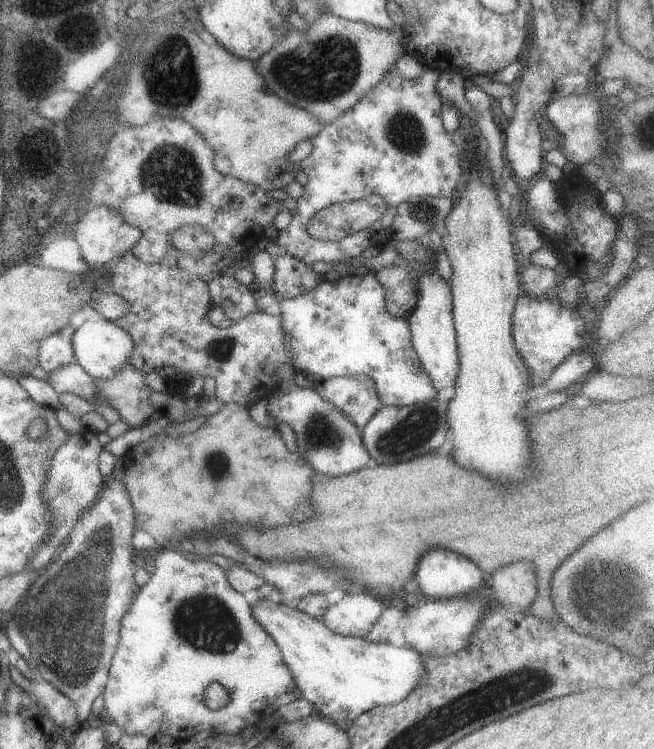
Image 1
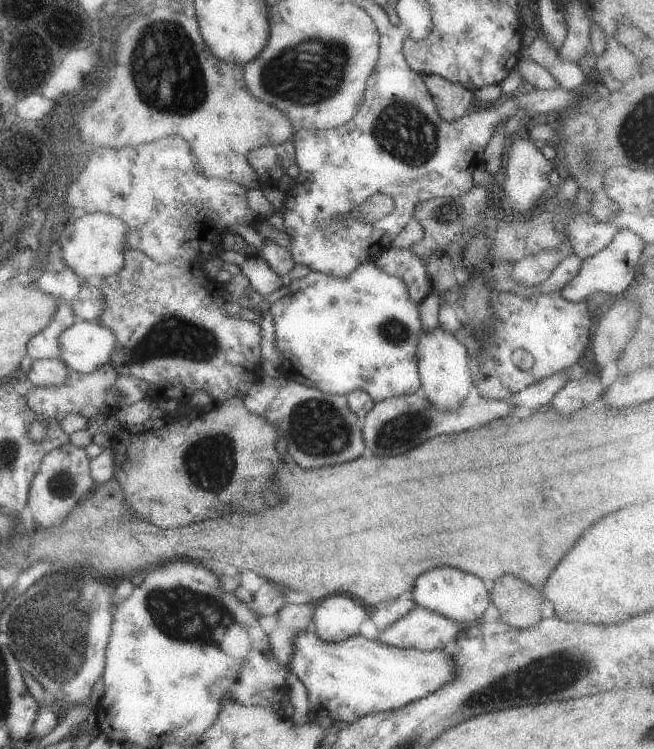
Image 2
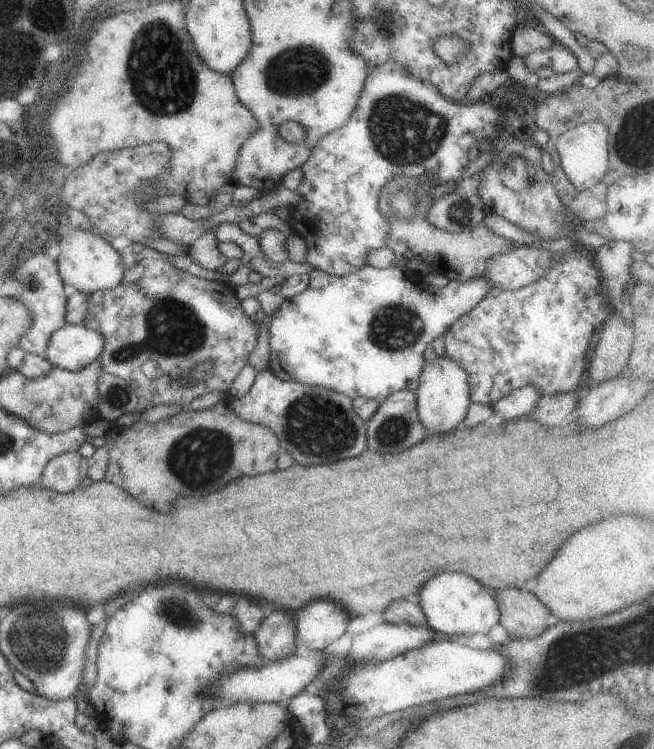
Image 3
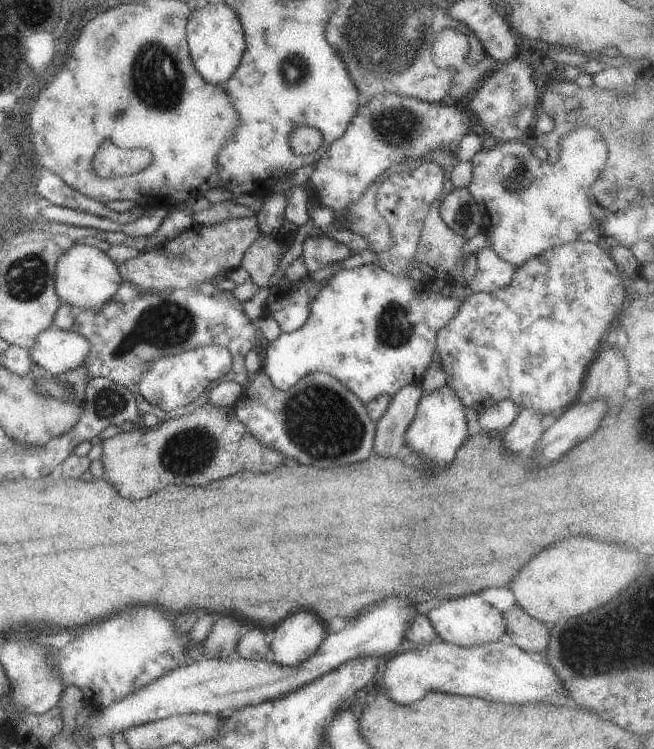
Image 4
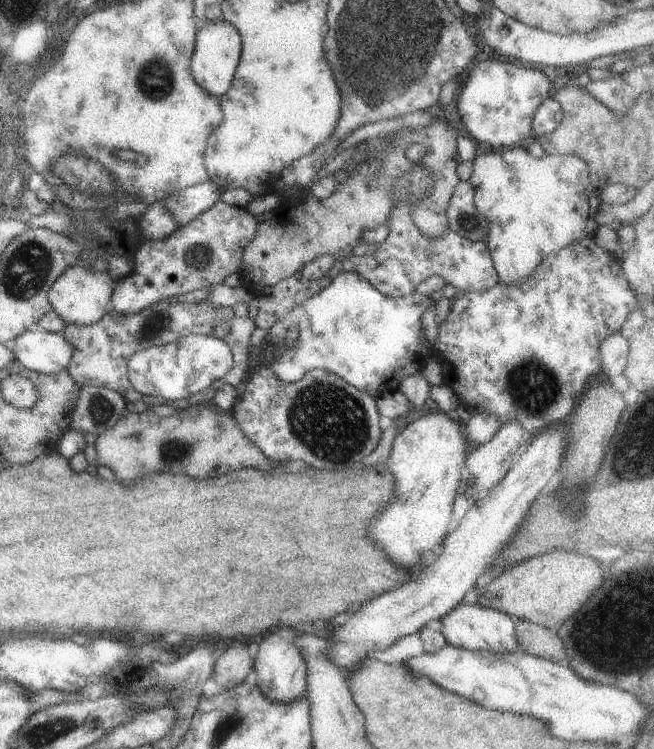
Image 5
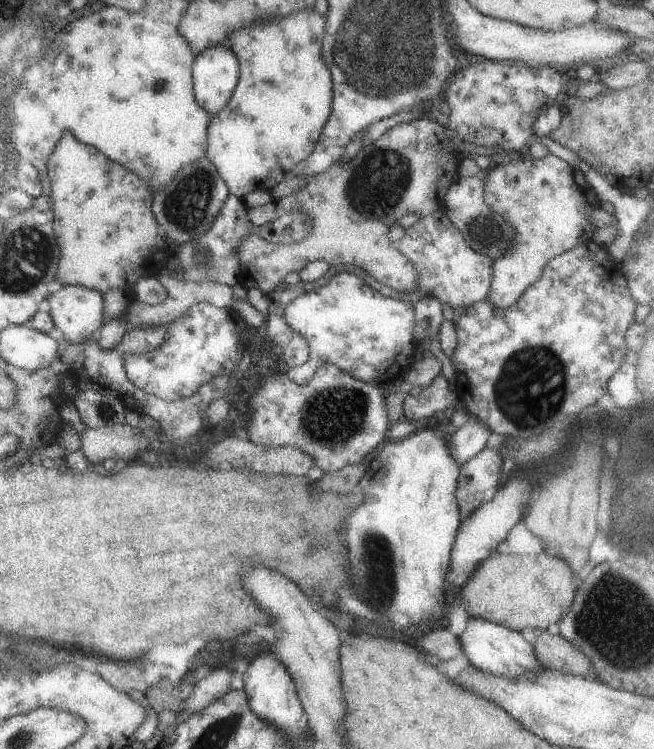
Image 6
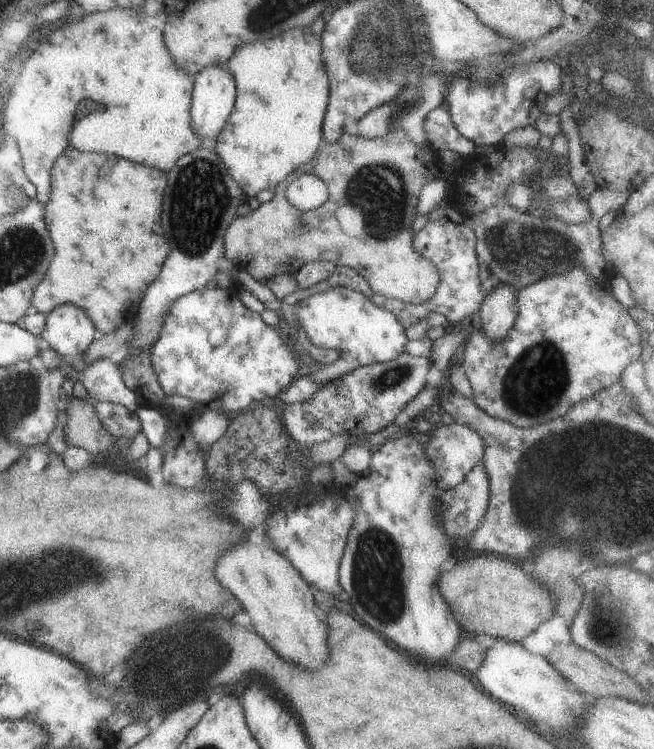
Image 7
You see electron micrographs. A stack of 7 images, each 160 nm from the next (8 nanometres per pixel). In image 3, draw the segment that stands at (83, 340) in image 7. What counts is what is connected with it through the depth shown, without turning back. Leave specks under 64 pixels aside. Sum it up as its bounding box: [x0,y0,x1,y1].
[56,227,124,296]

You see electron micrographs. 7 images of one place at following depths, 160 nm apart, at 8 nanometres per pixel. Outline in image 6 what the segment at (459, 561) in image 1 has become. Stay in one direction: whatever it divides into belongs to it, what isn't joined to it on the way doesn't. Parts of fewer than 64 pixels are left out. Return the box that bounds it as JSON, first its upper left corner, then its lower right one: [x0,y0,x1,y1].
[457,617,541,678]

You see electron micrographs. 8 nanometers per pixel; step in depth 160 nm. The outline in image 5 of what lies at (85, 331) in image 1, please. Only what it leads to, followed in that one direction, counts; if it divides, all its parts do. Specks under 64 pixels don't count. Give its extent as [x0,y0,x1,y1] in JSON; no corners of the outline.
[6,328,73,375]

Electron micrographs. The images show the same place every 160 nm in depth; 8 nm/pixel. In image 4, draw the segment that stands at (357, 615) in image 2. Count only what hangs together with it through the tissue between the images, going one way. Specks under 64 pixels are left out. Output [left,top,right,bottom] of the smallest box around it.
[263,610,327,668]

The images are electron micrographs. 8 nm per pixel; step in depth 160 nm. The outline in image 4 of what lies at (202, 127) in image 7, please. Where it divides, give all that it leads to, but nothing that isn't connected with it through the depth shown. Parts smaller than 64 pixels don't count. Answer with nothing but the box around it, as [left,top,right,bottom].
[185,1,245,86]

